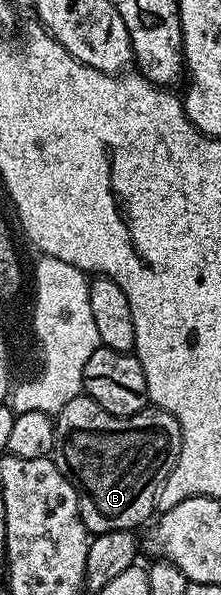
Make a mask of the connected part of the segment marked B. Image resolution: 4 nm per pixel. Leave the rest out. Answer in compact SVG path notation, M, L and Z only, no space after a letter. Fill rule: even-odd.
M82 393L69 401L53 420L53 458L77 493L79 512L88 532L100 535L110 531L139 529L151 514L156 514L158 491L174 469L182 445L182 431L173 416L158 409L138 411L135 415L114 415L101 409L97 401Z

